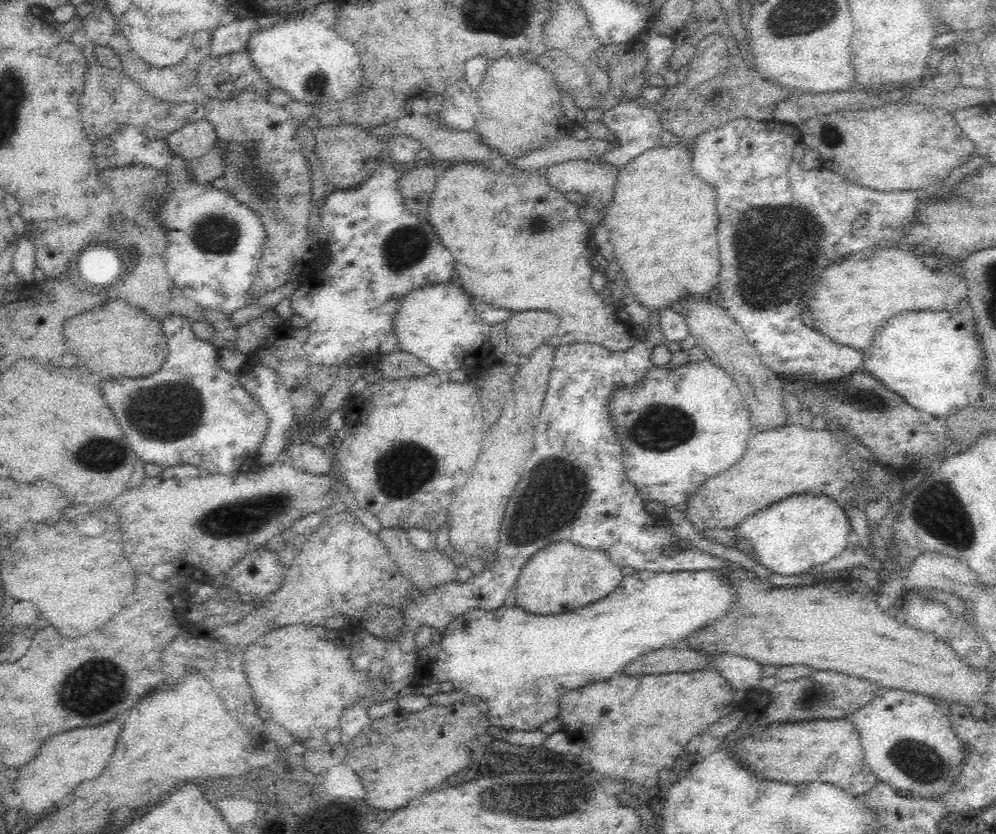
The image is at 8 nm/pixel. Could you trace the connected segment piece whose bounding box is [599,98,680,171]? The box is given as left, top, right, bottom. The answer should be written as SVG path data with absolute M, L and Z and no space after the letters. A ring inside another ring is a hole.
M632 98L626 101L608 104L604 115L601 117L601 122L606 124L618 137L620 146L613 147L600 156L599 164L610 164L614 166L614 168L618 168L619 171L621 171L624 166L627 166L632 158L636 158L636 156L646 152L646 150L657 146L674 146L676 142L680 141L680 138L676 137L676 135L663 129L658 113L656 113L650 105Z

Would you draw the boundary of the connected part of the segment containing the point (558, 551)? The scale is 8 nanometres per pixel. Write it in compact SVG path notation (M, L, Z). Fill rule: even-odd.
M556 542L526 562L515 584L517 605L536 614L560 614L592 604L620 586L621 567L600 550L582 550L572 542Z

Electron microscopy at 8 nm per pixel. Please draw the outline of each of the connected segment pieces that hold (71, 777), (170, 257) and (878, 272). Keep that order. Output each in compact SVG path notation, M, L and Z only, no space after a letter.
M106 722L102 726L78 728L78 730L70 730L70 732L48 738L40 754L26 768L20 768L20 778L14 784L14 790L22 798L22 808L30 814L48 812L52 810L50 806L56 806L56 802L64 794L72 792L80 782L96 778L110 762L120 730L122 730L122 724Z
M126 123L107 124L100 138L104 140L104 144L96 144L94 148L96 166L100 170L106 166L114 168L129 163L140 163L165 172L170 177L170 192L166 196L166 204L161 206L159 220L168 228L168 250L172 250L166 254L167 273L172 277L175 286L183 292L184 297L199 306L229 315L256 302L250 287L257 278L264 241L267 239L260 217L250 208L239 204L222 184L203 185L191 180L190 163L183 161L178 155L172 155L166 141L143 138L140 131Z
M890 246L864 249L842 258L838 264L830 264L822 280L812 286L812 298L808 300L808 310L814 316L812 328L838 344L862 352L872 346L874 334L896 314L960 308L959 303L969 298L964 275L956 272L950 262L930 268L918 258L906 247Z

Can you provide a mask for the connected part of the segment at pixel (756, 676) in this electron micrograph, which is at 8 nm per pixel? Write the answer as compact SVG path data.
M716 654L712 658L712 666L708 668L714 668L719 675L726 678L732 688L750 689L760 683L763 677L763 663L732 654Z

